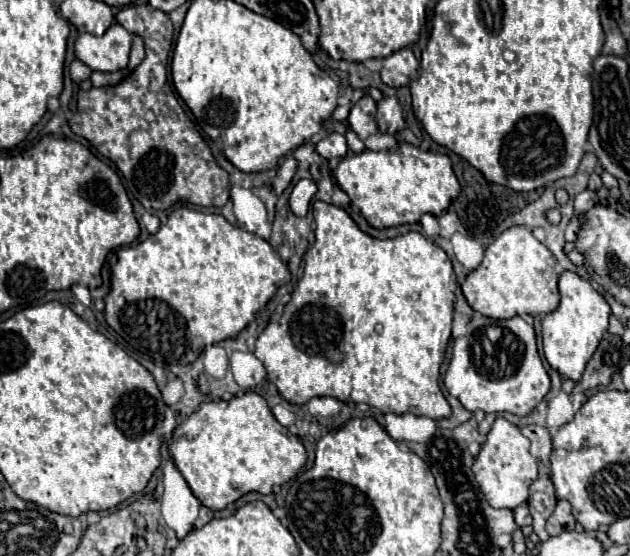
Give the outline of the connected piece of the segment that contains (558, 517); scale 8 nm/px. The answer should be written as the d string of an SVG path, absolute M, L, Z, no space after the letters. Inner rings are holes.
M558 501L554 513L550 515L548 523L546 523L546 529L550 535L560 535L564 531L572 531L576 525L572 513L570 513L570 505L568 501Z

